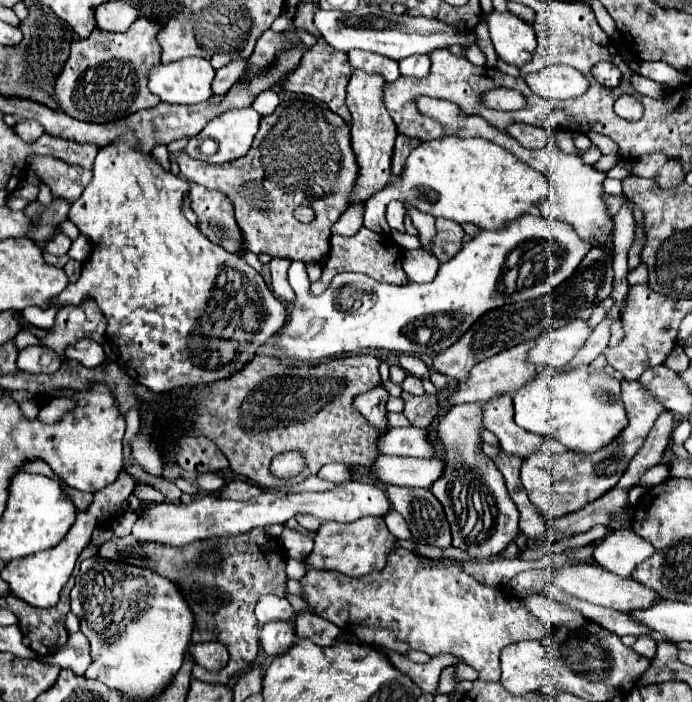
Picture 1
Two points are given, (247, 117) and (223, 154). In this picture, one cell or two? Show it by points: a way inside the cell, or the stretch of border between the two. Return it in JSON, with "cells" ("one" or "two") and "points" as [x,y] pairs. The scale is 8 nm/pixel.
{"cells":"one","points":[[231,136]]}

